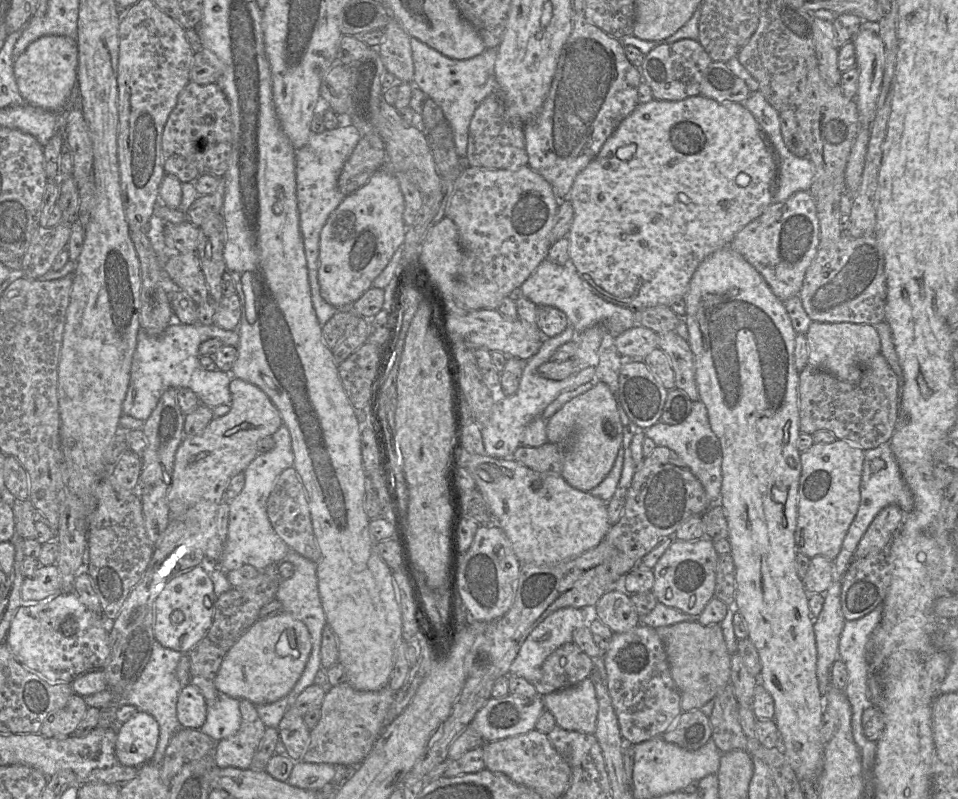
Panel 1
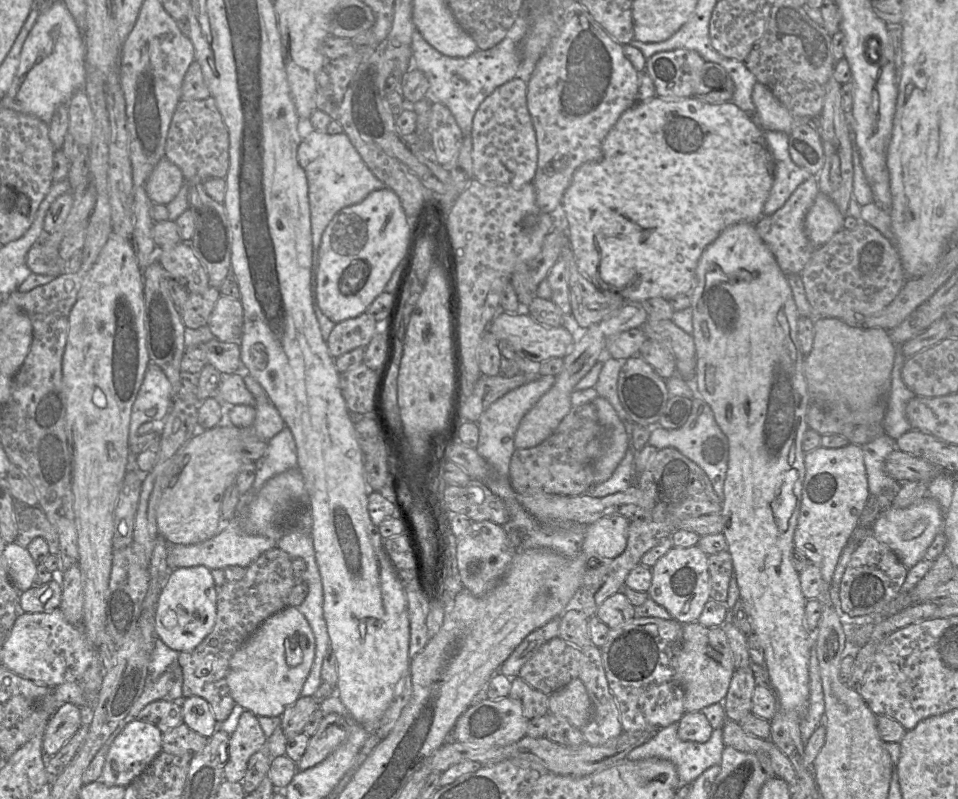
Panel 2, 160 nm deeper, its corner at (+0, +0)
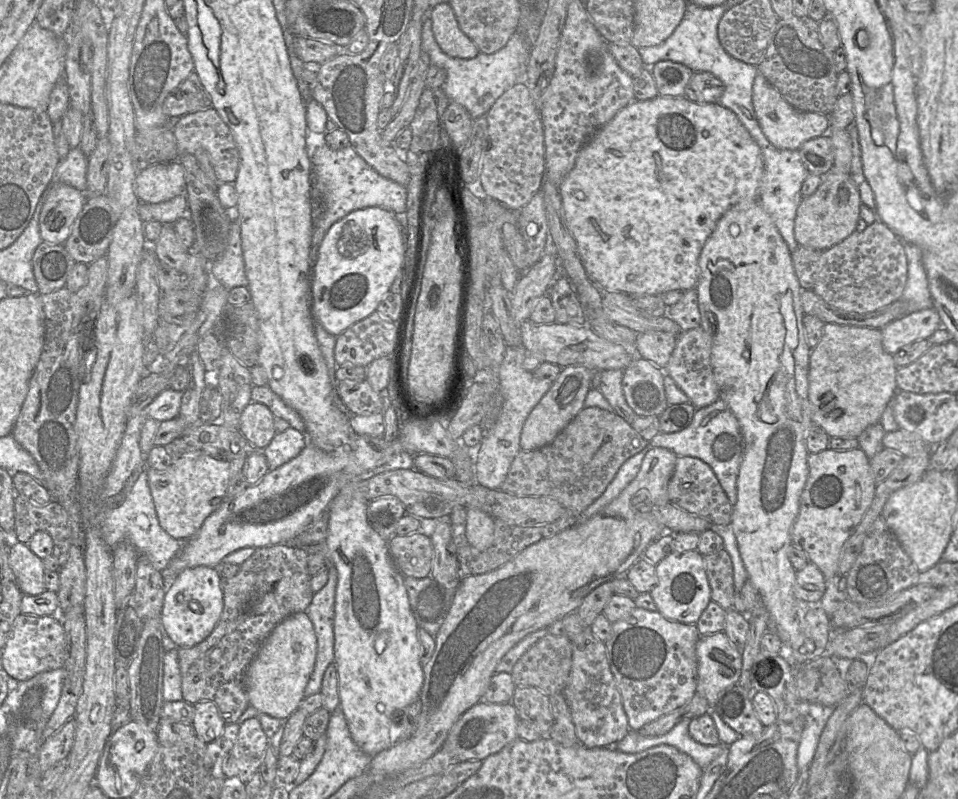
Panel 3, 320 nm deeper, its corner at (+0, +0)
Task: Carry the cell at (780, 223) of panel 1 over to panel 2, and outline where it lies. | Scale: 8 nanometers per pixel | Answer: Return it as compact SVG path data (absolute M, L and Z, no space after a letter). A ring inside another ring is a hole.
M811 177L800 184L780 209L769 216L761 216L754 223L759 236L774 255L785 275L800 275L816 248L808 239L804 226L806 214L819 194L816 178Z

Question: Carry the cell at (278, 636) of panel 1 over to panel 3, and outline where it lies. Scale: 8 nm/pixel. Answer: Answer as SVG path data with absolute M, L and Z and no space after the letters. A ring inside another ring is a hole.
M298 612L282 620L268 635L246 670L245 688L249 706L280 720L289 718L304 698L316 654L317 637L306 612Z

